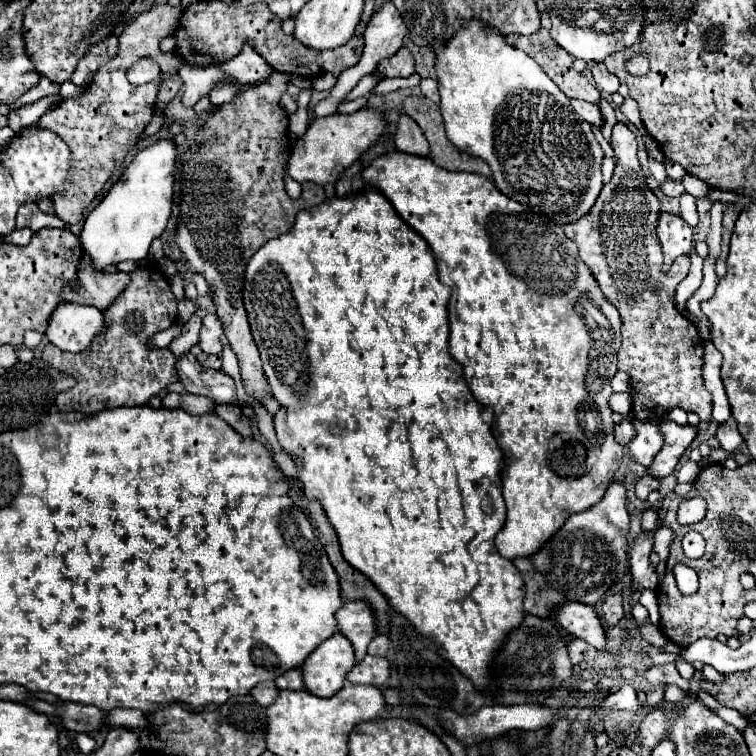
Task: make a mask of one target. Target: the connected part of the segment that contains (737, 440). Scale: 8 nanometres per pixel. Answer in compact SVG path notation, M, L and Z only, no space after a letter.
M730 418L728 422L720 424L720 428L716 430L716 436L720 440L720 446L726 450L726 452L736 452L740 448L740 444L744 442L740 430L738 430L738 424L734 418Z

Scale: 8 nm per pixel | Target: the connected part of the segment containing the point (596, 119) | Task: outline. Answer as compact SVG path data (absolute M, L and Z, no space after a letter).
M572 100L572 108L574 108L584 120L588 120L590 124L602 126L604 118L602 118L598 106L594 106L594 104L590 104L590 102L584 102L584 100Z

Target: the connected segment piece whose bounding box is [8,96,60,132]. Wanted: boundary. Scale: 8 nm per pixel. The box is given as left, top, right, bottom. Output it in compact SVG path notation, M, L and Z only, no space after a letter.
M44 96L40 98L38 102L34 104L28 104L28 106L22 106L22 108L16 108L8 114L8 126L14 130L14 132L20 132L22 128L30 126L30 124L36 124L38 118L48 112L50 108L54 108L56 104L60 102L60 98L54 98L54 96Z

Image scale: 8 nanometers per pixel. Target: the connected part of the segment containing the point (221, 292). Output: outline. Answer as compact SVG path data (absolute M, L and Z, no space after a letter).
M272 72L268 82L244 88L234 100L214 108L198 130L200 142L196 150L180 152L178 168L182 174L180 214L176 226L176 244L184 260L194 272L202 274L210 284L216 314L224 326L230 348L238 356L240 376L246 394L254 400L270 398L260 352L254 344L246 308L242 302L242 284L248 260L272 238L286 234L296 220L298 210L318 206L324 200L324 188L308 184L302 196L292 200L284 188L274 188L274 146L290 146L288 114L282 110L280 96L284 94L288 76Z

